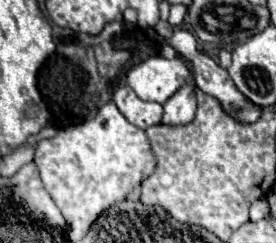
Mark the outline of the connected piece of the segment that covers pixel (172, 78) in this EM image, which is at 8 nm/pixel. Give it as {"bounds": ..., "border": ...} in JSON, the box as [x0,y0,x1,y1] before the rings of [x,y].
{"bounds":[126,56,190,104],"border":[[[152,56],[126,74],[128,86],[138,94],[140,100],[150,100],[164,104],[172,94],[176,94],[188,80],[190,70],[184,58],[164,58]]]}

